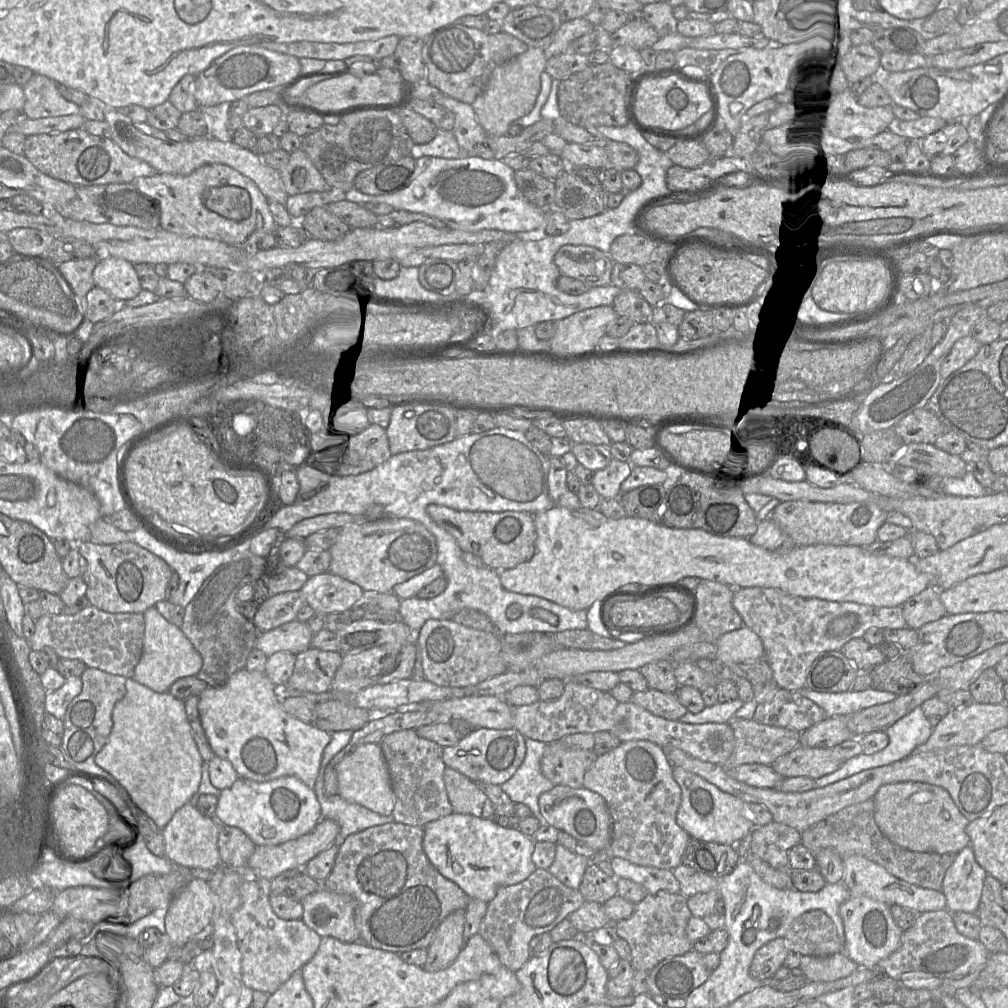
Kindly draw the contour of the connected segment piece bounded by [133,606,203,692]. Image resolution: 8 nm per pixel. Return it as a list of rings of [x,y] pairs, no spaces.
[[[148,608],[144,613],[145,631],[142,654],[135,666],[133,679],[155,692],[167,692],[179,678],[196,676],[201,670],[203,660],[180,627],[168,622],[155,608]]]

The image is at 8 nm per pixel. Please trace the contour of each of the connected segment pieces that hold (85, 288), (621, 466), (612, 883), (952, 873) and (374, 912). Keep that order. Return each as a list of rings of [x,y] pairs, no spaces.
[[[98,257],[70,260],[58,265],[58,271],[69,284],[82,307],[82,299],[95,287],[93,271]]]
[[[613,458],[604,469],[594,472],[592,485],[601,498],[618,498],[621,494],[621,484],[631,474],[632,469],[630,461]]]
[[[591,862],[578,890],[586,902],[596,902],[602,905],[618,894],[617,879],[604,873],[597,863]]]
[[[971,845],[959,851],[943,879],[941,891],[946,897],[946,909],[976,913],[987,875],[975,860]]]
[[[391,822],[383,825],[373,826],[358,833],[348,836],[339,846],[334,867],[322,883],[323,887],[331,892],[344,894],[351,897],[355,902],[355,921],[360,933],[360,942],[374,949],[380,949],[393,953],[402,953],[415,949],[427,949],[432,942],[436,931],[444,919],[456,910],[466,909],[470,898],[453,881],[445,878],[430,862],[423,849],[424,829],[421,826],[411,826],[402,823]]]

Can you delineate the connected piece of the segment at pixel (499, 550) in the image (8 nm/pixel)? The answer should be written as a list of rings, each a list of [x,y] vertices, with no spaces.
[[[438,504],[428,505],[427,513],[455,537],[463,552],[475,554],[482,559],[486,567],[498,572],[530,560],[535,553],[537,532],[534,514],[518,511],[460,511]]]

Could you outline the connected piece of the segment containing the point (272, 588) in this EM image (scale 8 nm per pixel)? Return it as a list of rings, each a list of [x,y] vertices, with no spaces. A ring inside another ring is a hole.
[[[278,545],[266,557],[265,570],[260,579],[272,595],[300,591],[309,576],[298,567],[286,566],[278,552]]]

